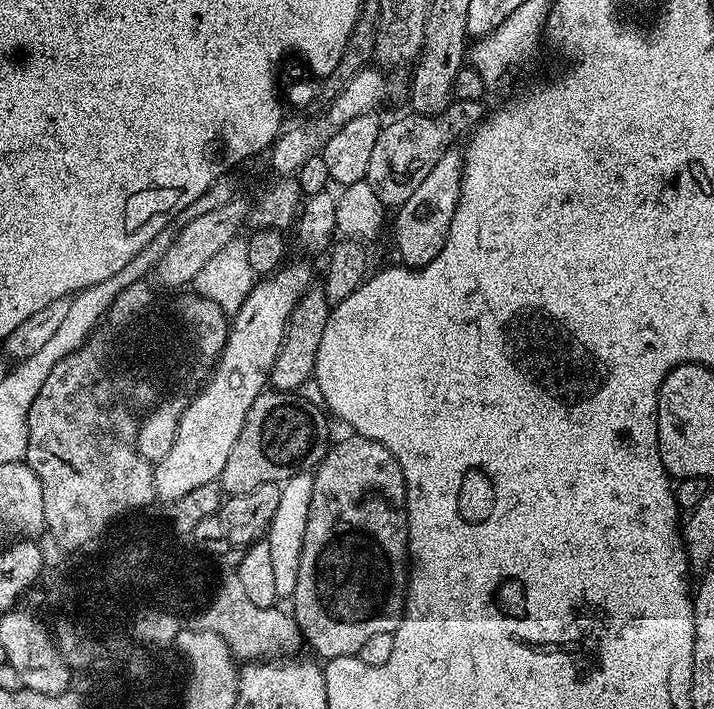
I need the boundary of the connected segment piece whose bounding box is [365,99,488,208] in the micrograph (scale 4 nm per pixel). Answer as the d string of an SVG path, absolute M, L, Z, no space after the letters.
M453 99L446 110L436 116L408 112L406 116L383 125L370 154L369 169L365 176L370 188L386 208L397 208L418 190L418 185L434 170L442 154L451 149L456 136L467 133L487 115L483 99Z

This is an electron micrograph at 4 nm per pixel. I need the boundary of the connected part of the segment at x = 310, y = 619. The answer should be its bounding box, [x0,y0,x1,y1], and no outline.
[290,435,410,662]

